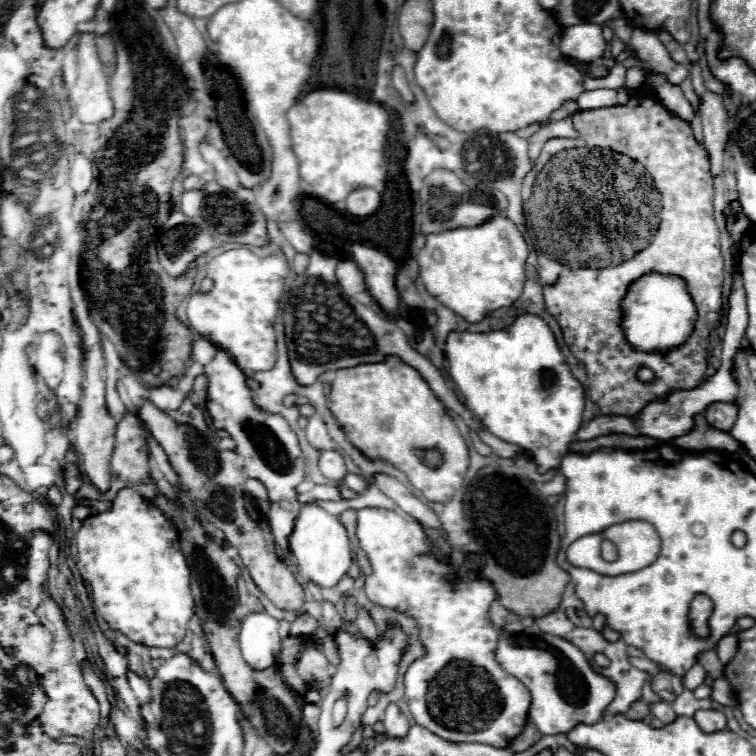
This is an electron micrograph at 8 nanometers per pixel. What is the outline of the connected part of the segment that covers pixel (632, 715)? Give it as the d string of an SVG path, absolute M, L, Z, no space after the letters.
M639 700L639 702L635 702L629 710L627 710L627 714L625 714L629 720L645 720L647 716L649 716L649 704L645 704L643 700Z

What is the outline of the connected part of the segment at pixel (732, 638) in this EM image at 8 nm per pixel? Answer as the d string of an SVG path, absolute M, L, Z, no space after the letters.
M729 632L729 634L725 634L719 640L719 644L717 644L717 656L719 656L719 660L723 664L727 664L733 658L735 650L737 650L737 636L733 632Z

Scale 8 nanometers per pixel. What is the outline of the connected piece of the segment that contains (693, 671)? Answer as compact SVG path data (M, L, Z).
M693 664L693 666L687 670L687 674L683 676L685 688L695 690L695 688L703 682L703 678L705 678L705 670L703 670L703 666L701 666L701 664Z

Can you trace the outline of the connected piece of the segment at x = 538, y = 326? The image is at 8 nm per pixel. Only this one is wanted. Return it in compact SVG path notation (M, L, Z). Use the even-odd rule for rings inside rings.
M523 314L517 316L517 320L507 330L487 334L451 332L445 344L445 356L449 360L449 376L463 394L465 406L477 414L487 430L501 440L527 450L537 462L539 472L559 470L563 456L577 440L577 432L583 426L585 394L579 380L571 374L571 368L545 320L535 314Z

